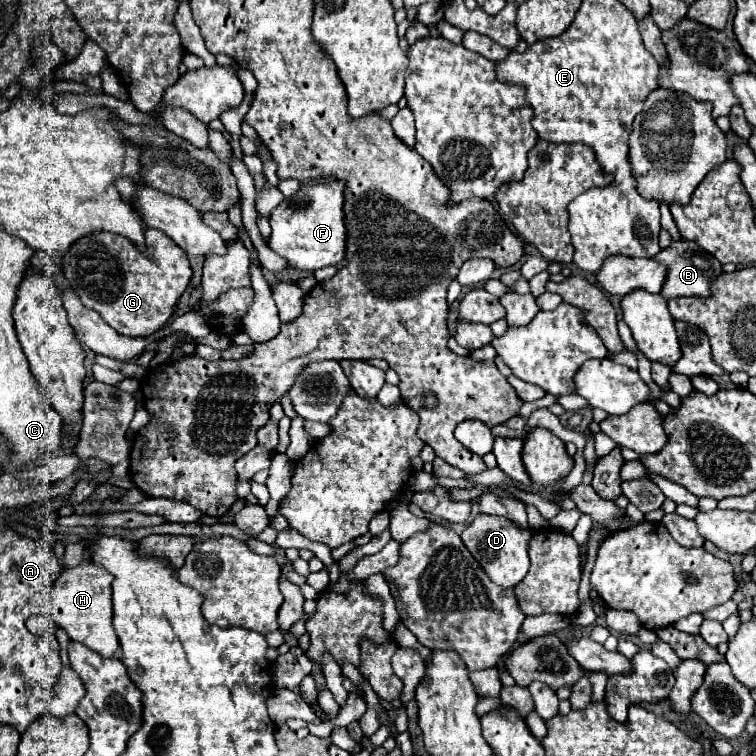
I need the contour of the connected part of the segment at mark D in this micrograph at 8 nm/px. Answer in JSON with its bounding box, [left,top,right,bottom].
[462,514,532,588]

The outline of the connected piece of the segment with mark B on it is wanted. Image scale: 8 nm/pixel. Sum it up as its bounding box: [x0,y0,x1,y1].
[654,240,722,300]

